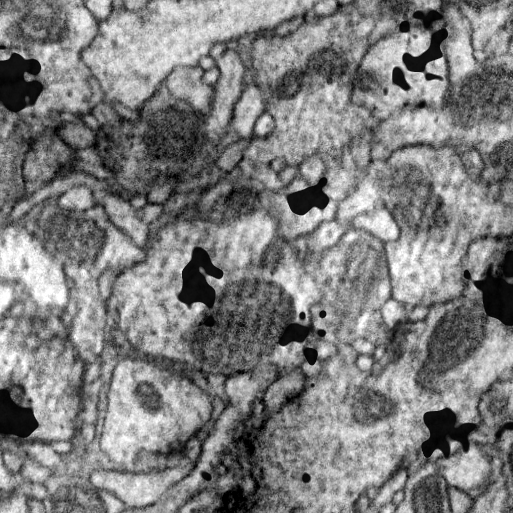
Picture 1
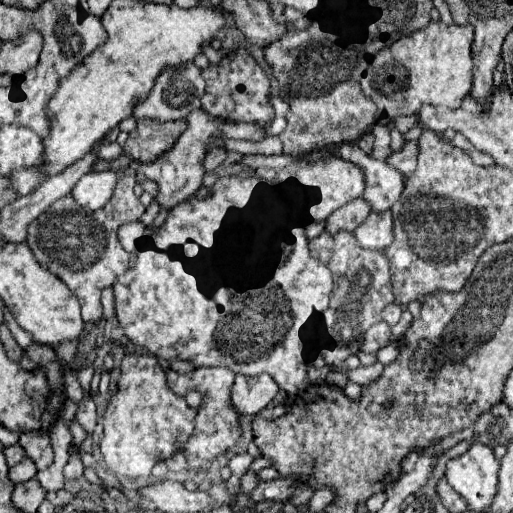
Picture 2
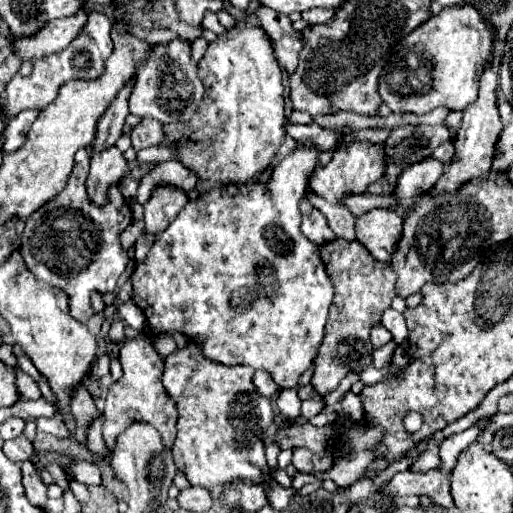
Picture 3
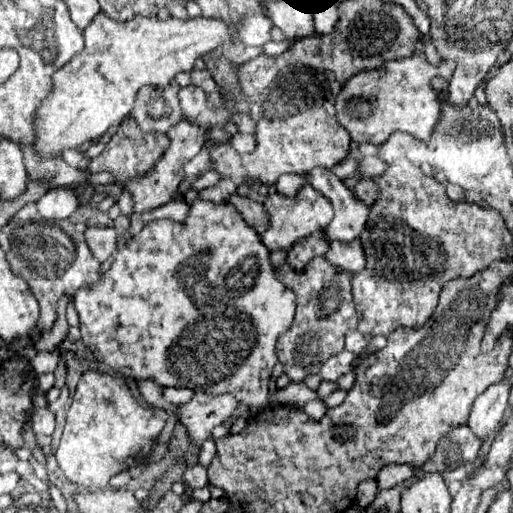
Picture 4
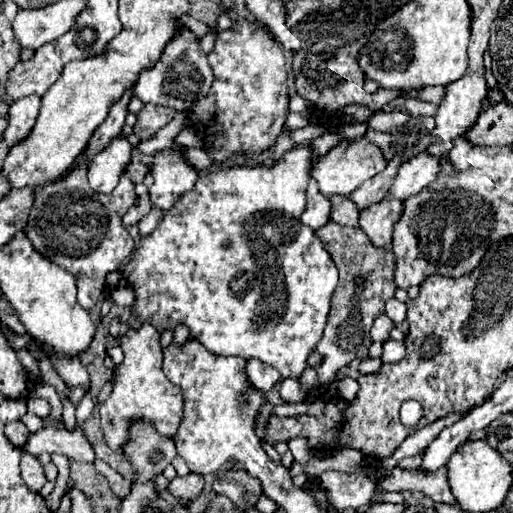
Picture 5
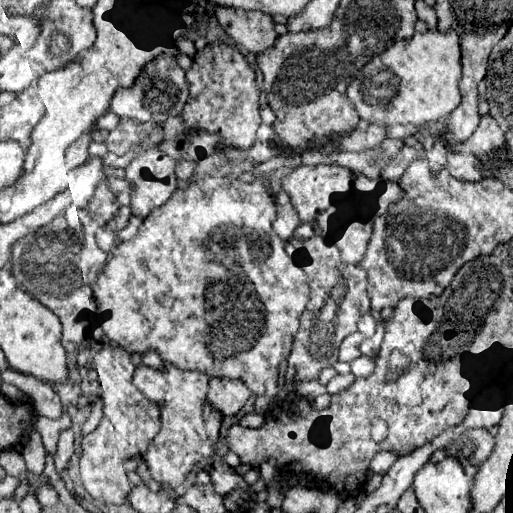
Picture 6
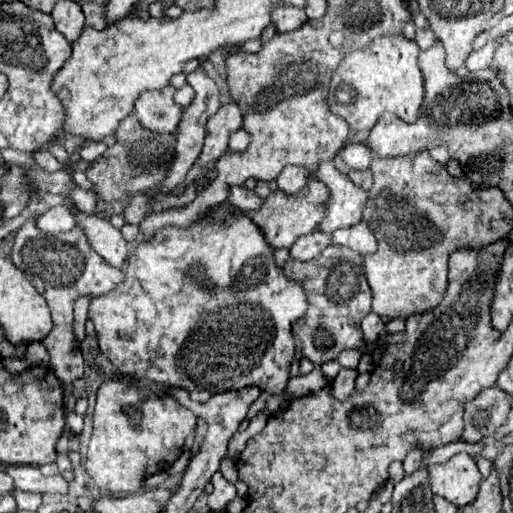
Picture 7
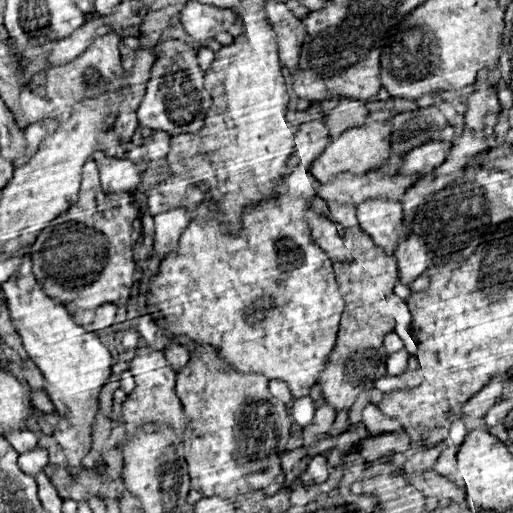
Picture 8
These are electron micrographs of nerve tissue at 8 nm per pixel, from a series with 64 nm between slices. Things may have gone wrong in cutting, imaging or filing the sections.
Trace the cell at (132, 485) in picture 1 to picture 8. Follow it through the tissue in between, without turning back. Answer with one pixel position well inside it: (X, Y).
(211, 511)

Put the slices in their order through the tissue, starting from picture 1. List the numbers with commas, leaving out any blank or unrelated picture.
1, 7, 4, 2, 6, 5, 3, 8

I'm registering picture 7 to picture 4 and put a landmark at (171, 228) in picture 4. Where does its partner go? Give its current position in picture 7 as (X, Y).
(179, 230)

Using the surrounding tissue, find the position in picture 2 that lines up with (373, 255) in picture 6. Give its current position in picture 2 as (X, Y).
(396, 245)

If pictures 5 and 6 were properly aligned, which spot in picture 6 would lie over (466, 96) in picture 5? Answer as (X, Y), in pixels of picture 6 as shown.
(461, 134)

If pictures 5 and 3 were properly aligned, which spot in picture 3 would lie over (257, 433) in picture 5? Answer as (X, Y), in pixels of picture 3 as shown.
(258, 445)

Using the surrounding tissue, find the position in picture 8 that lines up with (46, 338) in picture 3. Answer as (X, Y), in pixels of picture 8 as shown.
(59, 351)

